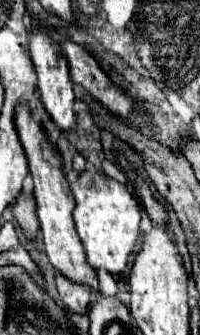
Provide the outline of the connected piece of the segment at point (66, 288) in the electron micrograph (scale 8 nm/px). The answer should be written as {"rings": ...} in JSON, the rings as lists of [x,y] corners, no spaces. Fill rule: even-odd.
{"rings":[[[55,272],[55,282],[57,282],[57,290],[65,306],[69,306],[75,312],[85,312],[89,308],[91,292],[85,284],[77,284],[59,272]]]}

